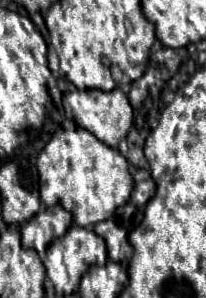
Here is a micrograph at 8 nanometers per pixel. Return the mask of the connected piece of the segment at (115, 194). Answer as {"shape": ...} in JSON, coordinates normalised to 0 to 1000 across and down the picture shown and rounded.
{"shape":[[[286,430],[180,530],[189,651],[218,691],[296,685],[335,705],[364,745],[403,765],[519,738],[549,711],[617,685],[655,611],[636,604],[636,557],[607,523],[471,470],[413,430]]]}

